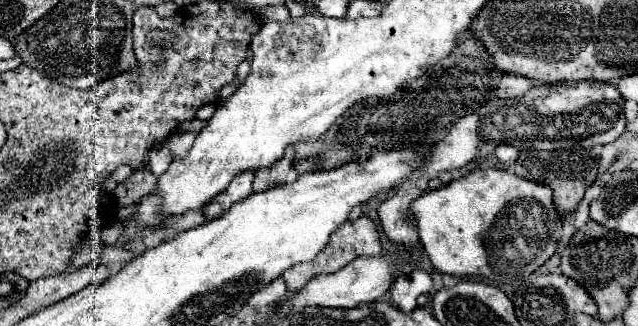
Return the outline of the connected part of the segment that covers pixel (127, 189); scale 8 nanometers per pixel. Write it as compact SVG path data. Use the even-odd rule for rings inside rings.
M138 169L126 181L118 183L118 187L114 189L114 201L120 207L128 207L136 199L148 195L150 189L154 189L154 185L156 185L156 175L150 169Z

